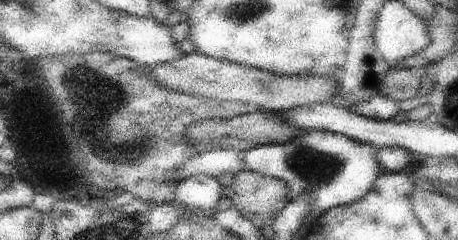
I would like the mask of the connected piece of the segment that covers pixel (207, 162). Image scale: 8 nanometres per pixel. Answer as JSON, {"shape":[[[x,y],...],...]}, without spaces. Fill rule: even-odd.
{"shape":[[[214,149],[213,151],[194,154],[187,159],[187,163],[181,169],[181,179],[193,174],[205,174],[219,177],[223,173],[233,173],[233,177],[239,171],[245,170],[243,165],[244,152],[237,149]]]}

